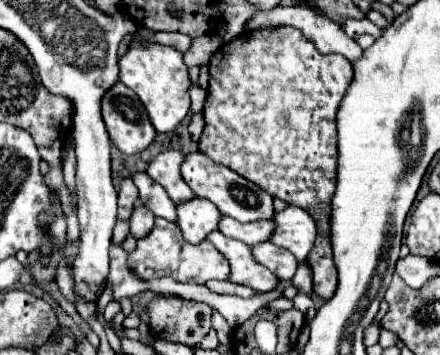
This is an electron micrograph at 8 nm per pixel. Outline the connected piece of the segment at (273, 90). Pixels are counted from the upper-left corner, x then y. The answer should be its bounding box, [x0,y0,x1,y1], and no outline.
[198,27,352,299]

